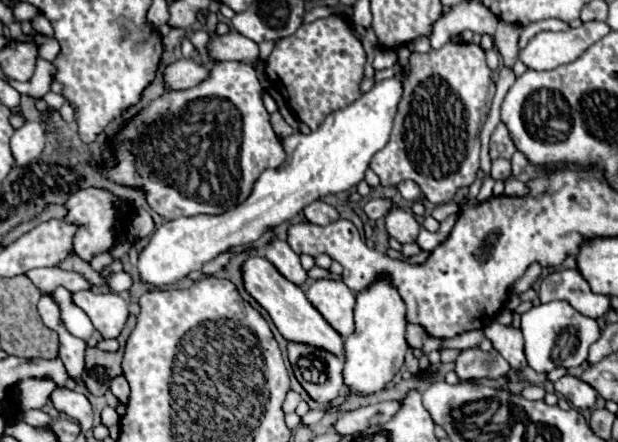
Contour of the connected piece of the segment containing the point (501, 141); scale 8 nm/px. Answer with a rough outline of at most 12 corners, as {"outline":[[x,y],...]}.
{"outline":[[503,122],[491,134],[491,158],[511,158],[513,138]]}

